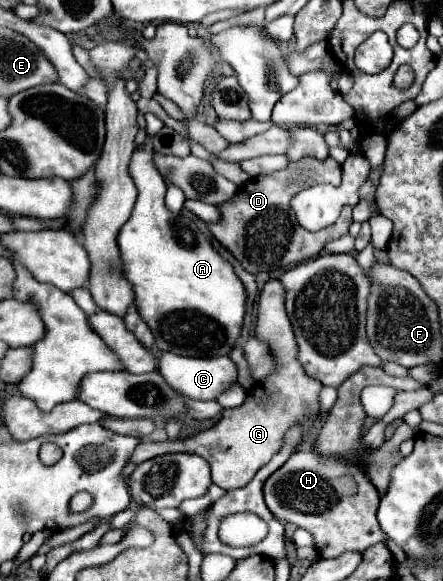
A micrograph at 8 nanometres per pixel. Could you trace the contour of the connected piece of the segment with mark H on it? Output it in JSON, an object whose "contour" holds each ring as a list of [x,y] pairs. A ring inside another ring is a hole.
{"contour":[[[296,450],[288,462],[278,468],[264,484],[264,500],[268,510],[282,522],[296,524],[312,532],[320,558],[340,556],[346,550],[366,550],[374,544],[386,544],[376,510],[380,504],[380,492],[370,482],[364,470],[348,458],[320,458],[316,452]],[[344,478],[352,478],[354,488],[340,488]]]}

